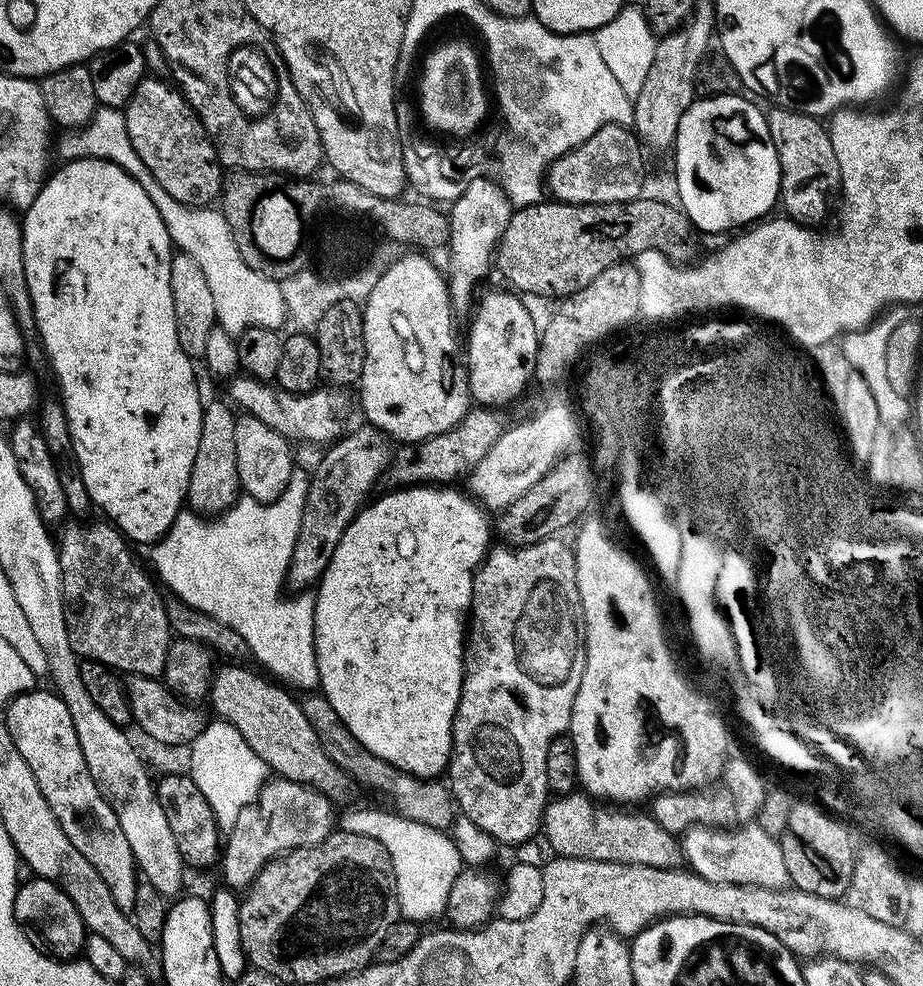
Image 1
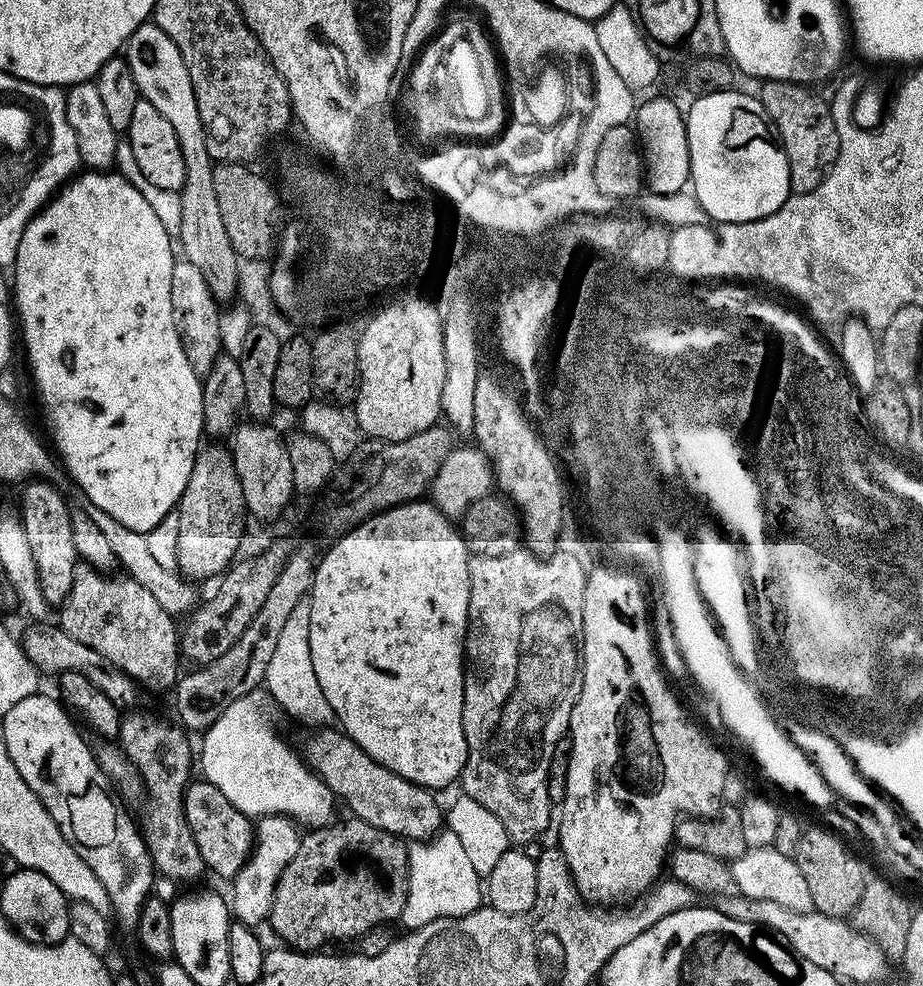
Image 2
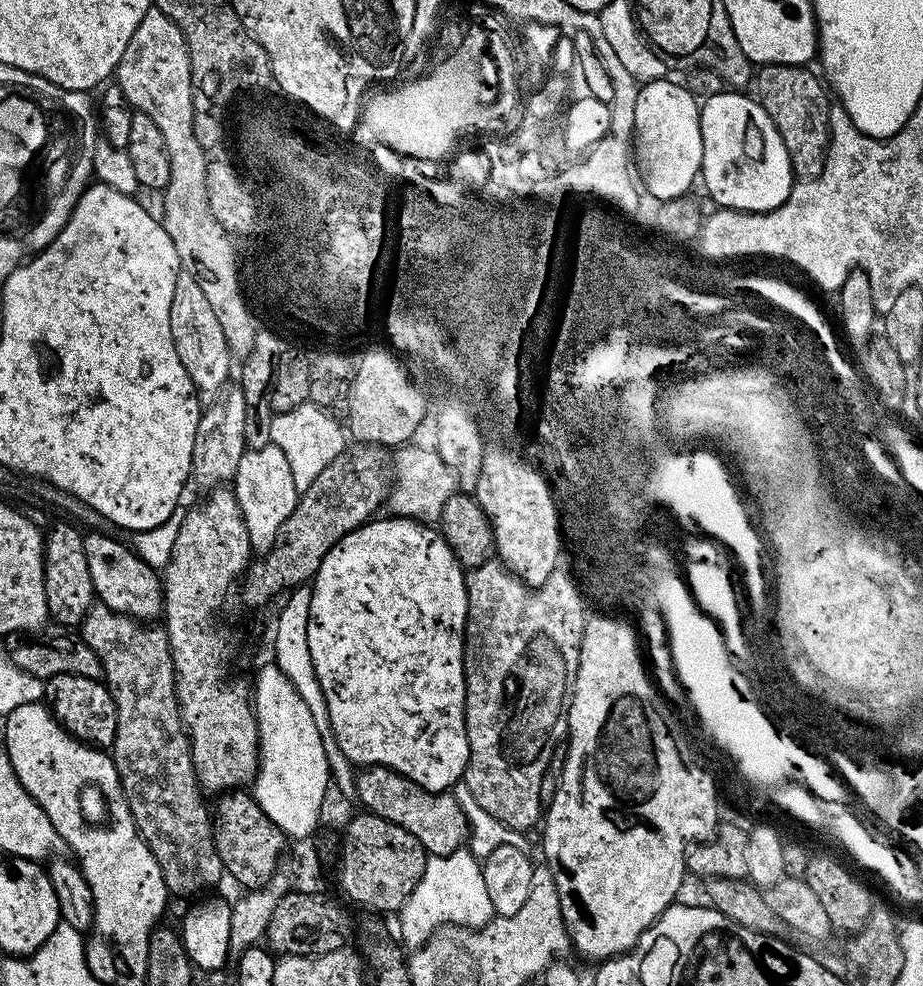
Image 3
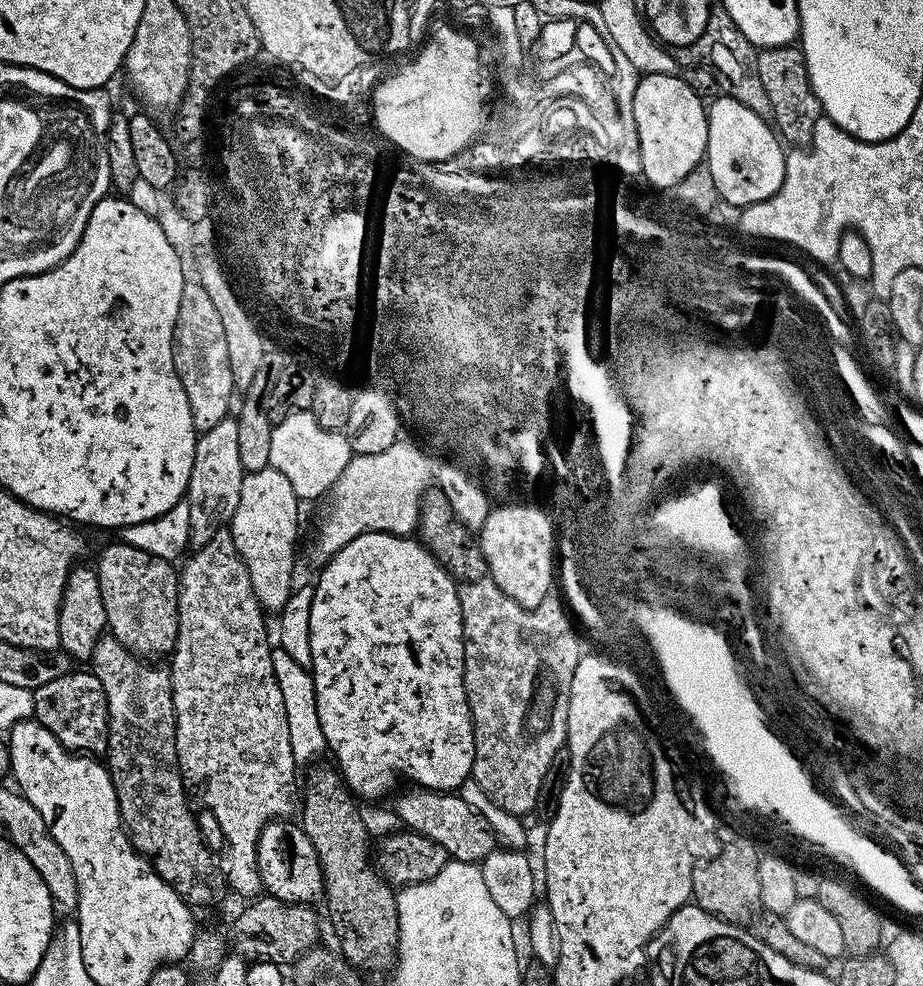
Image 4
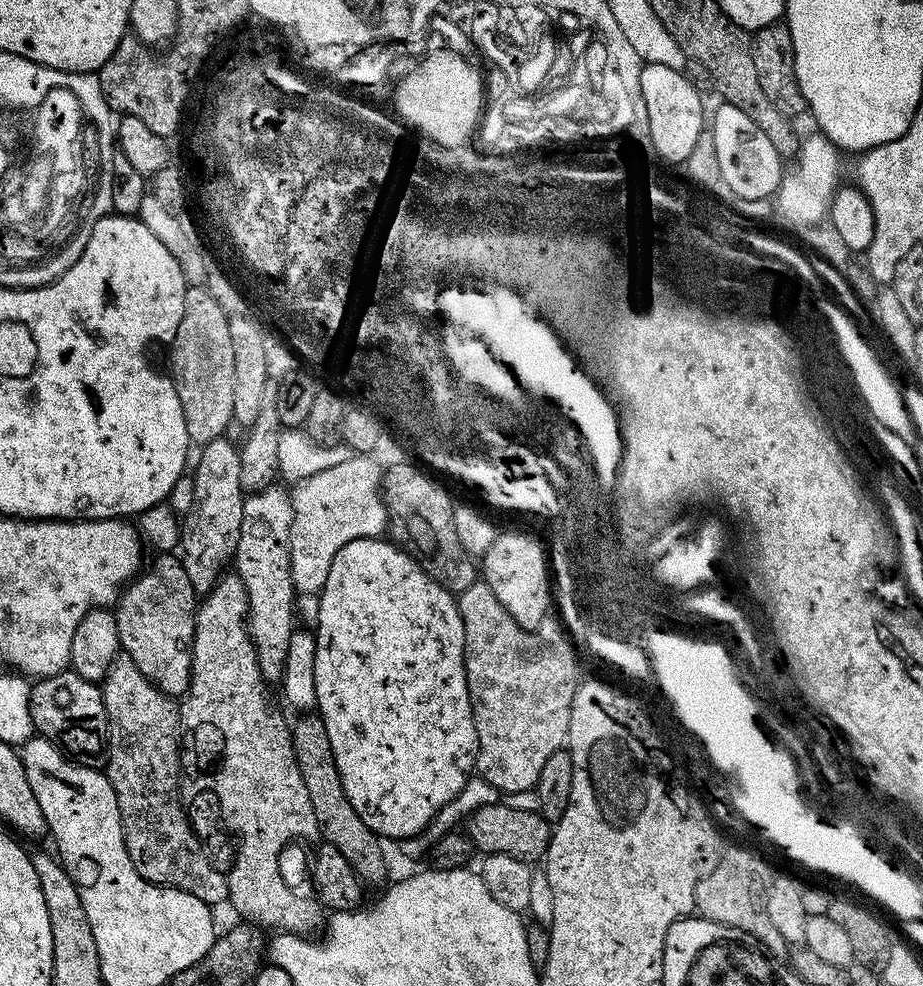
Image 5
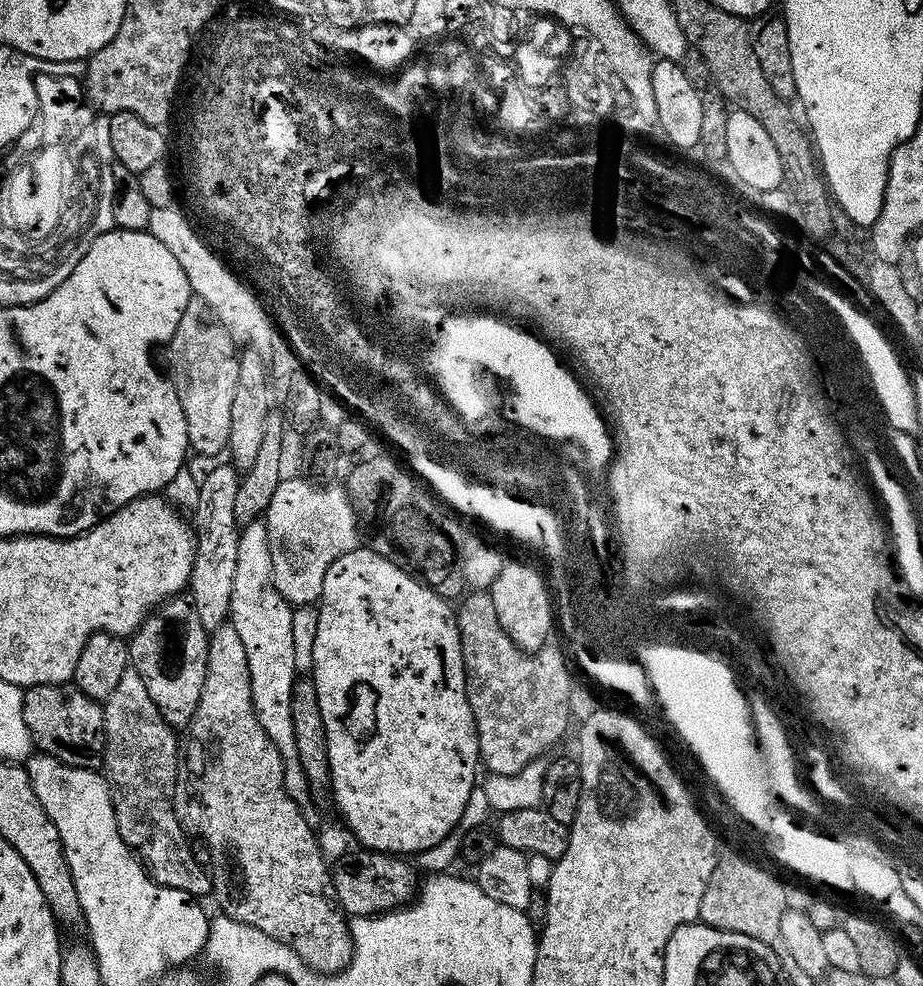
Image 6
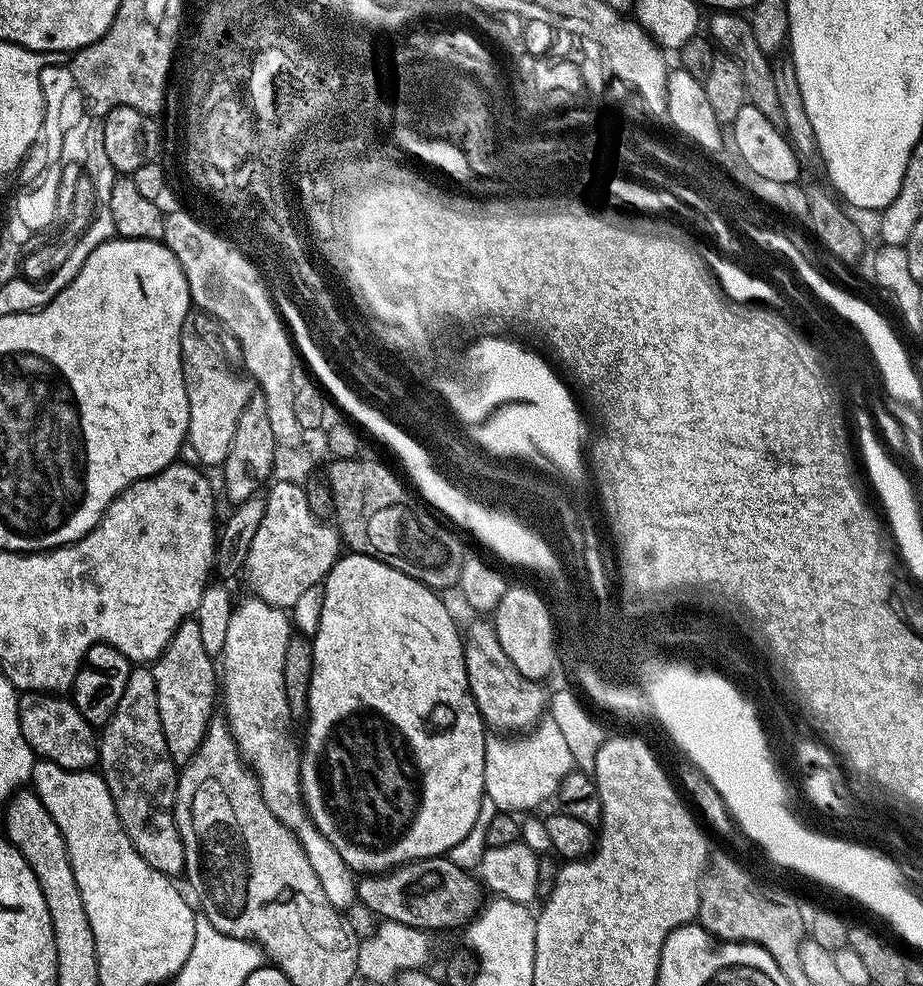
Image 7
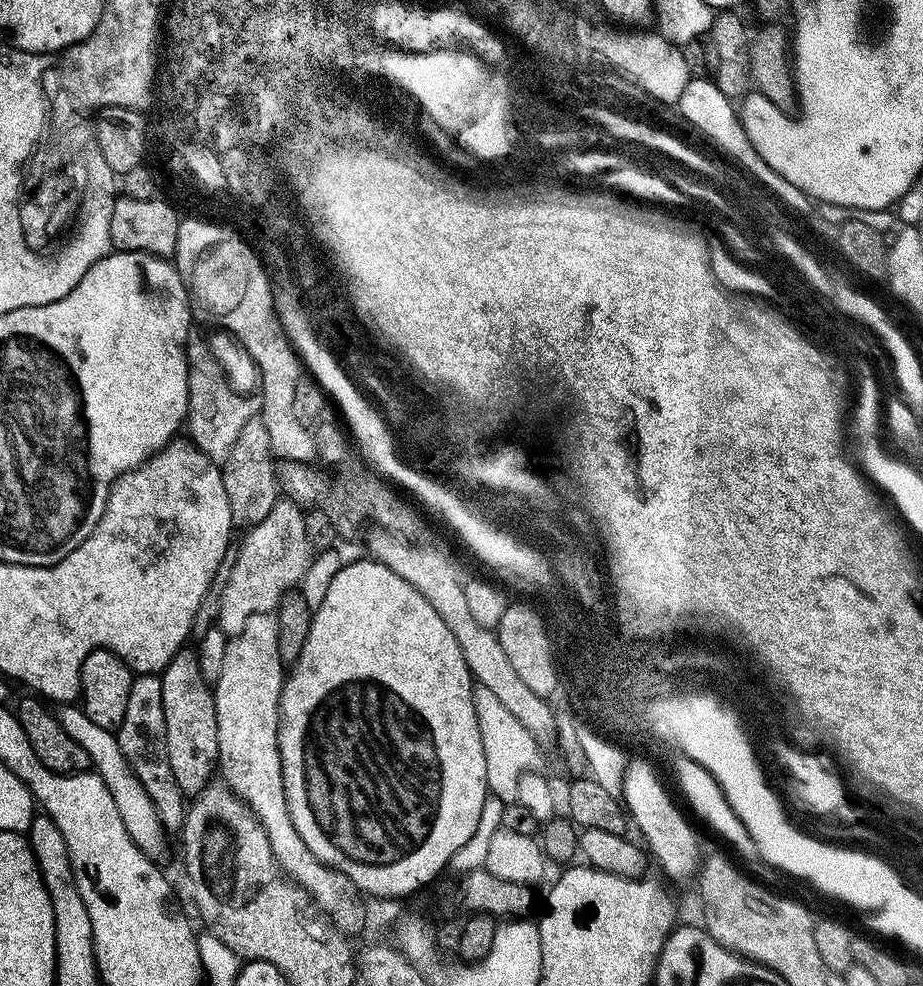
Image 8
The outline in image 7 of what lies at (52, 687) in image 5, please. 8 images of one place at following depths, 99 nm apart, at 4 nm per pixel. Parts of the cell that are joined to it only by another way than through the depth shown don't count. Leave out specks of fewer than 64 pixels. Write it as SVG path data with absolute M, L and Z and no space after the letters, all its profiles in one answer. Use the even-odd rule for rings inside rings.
M26 692L17 699L18 722L22 738L39 759L49 760L68 772L83 772L97 767L100 759L98 736L93 725L82 718L78 706L67 695L54 692Z

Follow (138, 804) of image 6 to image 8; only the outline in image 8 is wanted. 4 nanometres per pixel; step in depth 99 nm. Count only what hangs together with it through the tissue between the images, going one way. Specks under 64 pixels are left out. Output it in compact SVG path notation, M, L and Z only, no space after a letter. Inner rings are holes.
M140 674L133 679L130 698L126 698L126 718L122 718L115 735L126 762L151 798L164 828L179 829L184 822L186 797L178 782L174 782L166 754L166 714L162 710L162 682L159 675Z

